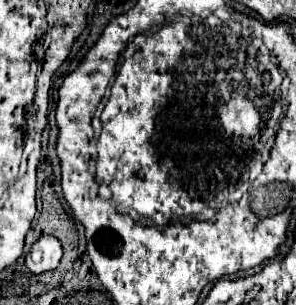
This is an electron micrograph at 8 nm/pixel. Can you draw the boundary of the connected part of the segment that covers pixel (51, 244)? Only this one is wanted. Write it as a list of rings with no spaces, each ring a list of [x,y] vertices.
[[[43,235],[27,253],[25,263],[31,273],[43,273],[55,269],[61,261],[61,255],[61,243],[53,235]]]

